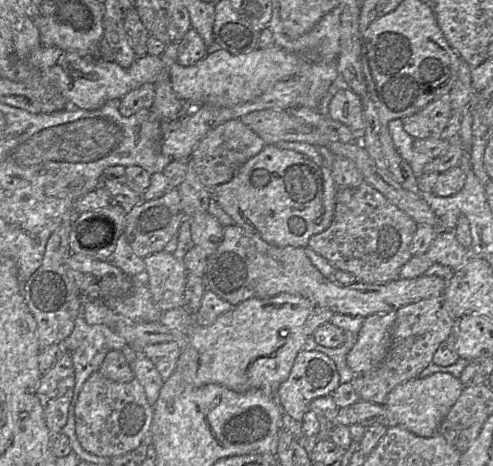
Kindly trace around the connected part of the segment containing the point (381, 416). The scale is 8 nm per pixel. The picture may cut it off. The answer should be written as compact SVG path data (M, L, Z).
M358 400L345 408L339 408L334 419L334 427L337 425L369 427L374 424L382 424L387 428L396 426L395 418L384 404L364 400Z

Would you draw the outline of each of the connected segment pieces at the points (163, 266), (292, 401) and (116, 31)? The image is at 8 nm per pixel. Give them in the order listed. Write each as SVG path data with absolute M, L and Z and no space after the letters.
M164 250L144 257L146 283L154 302L164 312L184 306L188 270L182 260Z
M302 349L294 360L288 378L278 386L276 400L284 413L301 422L312 400L331 395L340 384L336 364L330 357L316 350Z
M106 20L100 42L99 54L107 61L123 68L130 67L137 59L123 29L123 24L115 20Z

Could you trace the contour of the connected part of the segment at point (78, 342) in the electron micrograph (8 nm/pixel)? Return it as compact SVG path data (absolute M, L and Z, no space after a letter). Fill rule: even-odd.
M82 312L77 316L73 331L59 343L62 352L70 354L75 372L75 385L68 413L85 381L99 369L107 353L122 350L125 344L125 339L107 325L88 324Z

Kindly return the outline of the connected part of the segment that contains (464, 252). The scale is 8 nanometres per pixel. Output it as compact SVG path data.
M454 231L439 233L426 254L435 263L456 270L473 255L471 249L463 247L456 239Z

